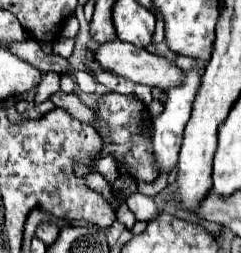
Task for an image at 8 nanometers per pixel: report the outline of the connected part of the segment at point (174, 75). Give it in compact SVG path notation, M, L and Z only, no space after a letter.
M111 41L111 43L103 43L97 51L95 51L95 59L101 63L103 69L113 71L115 75L121 75L133 83L141 83L141 85L149 85L149 87L157 87L161 91L169 91L173 87L177 87L181 81L185 81L185 73L169 59L159 57L155 53L149 53L147 49L135 47L131 43L125 41Z

